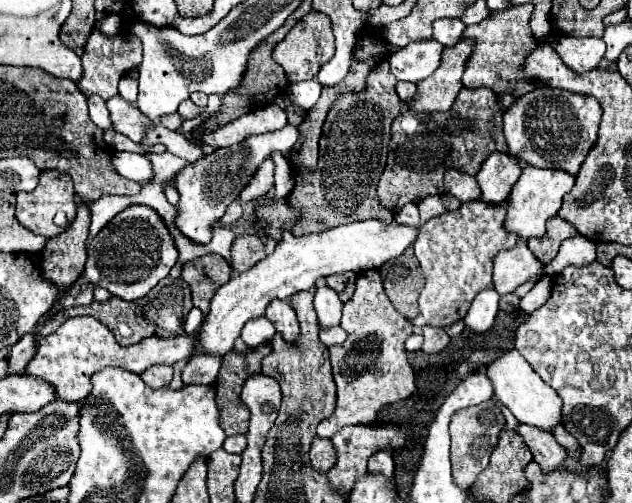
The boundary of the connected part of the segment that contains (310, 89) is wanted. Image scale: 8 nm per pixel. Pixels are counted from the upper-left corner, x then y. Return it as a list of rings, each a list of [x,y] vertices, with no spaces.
[[[308,80],[308,82],[298,82],[296,86],[288,86],[288,98],[292,100],[292,104],[300,106],[304,112],[308,112],[320,98],[320,84],[316,80]]]

